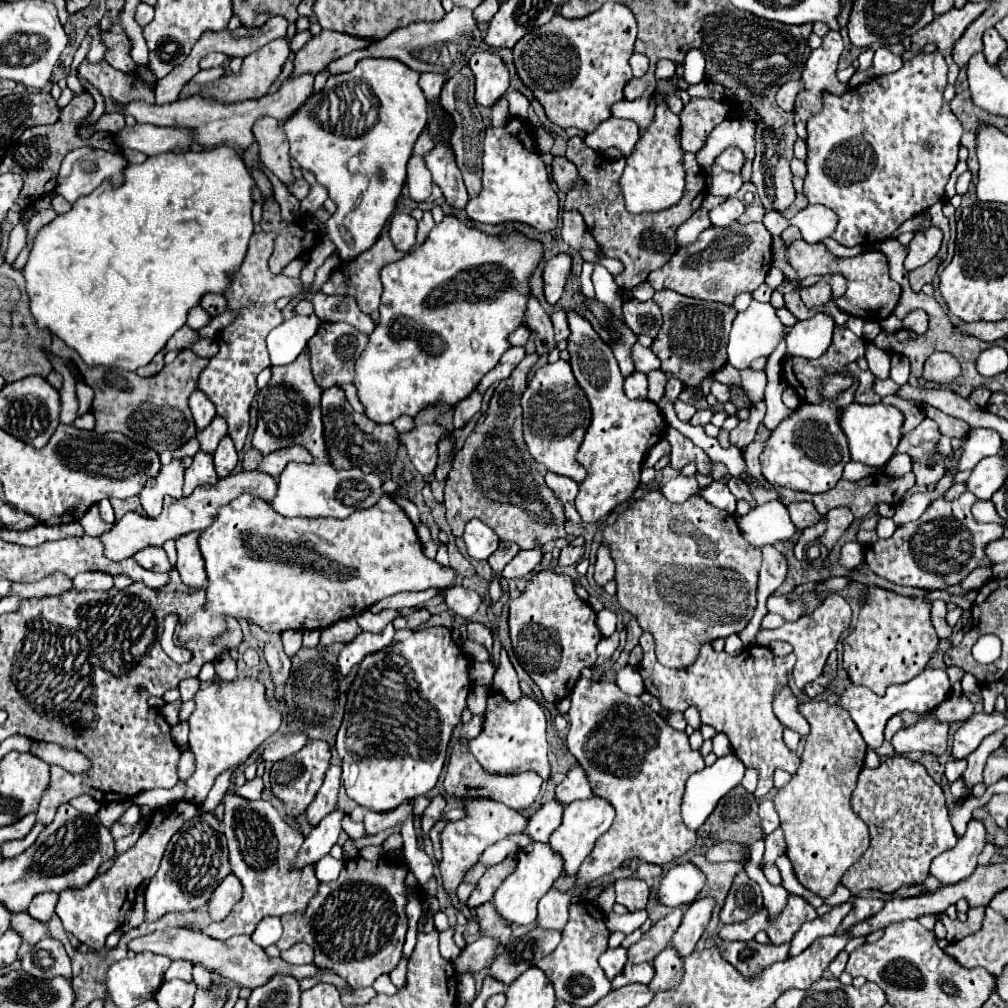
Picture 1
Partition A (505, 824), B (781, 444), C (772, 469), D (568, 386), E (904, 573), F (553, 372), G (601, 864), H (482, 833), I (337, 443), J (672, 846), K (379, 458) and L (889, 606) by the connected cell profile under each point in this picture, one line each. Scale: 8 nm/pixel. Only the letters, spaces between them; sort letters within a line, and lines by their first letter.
A H
B C
D F
E
G J
I K
L

